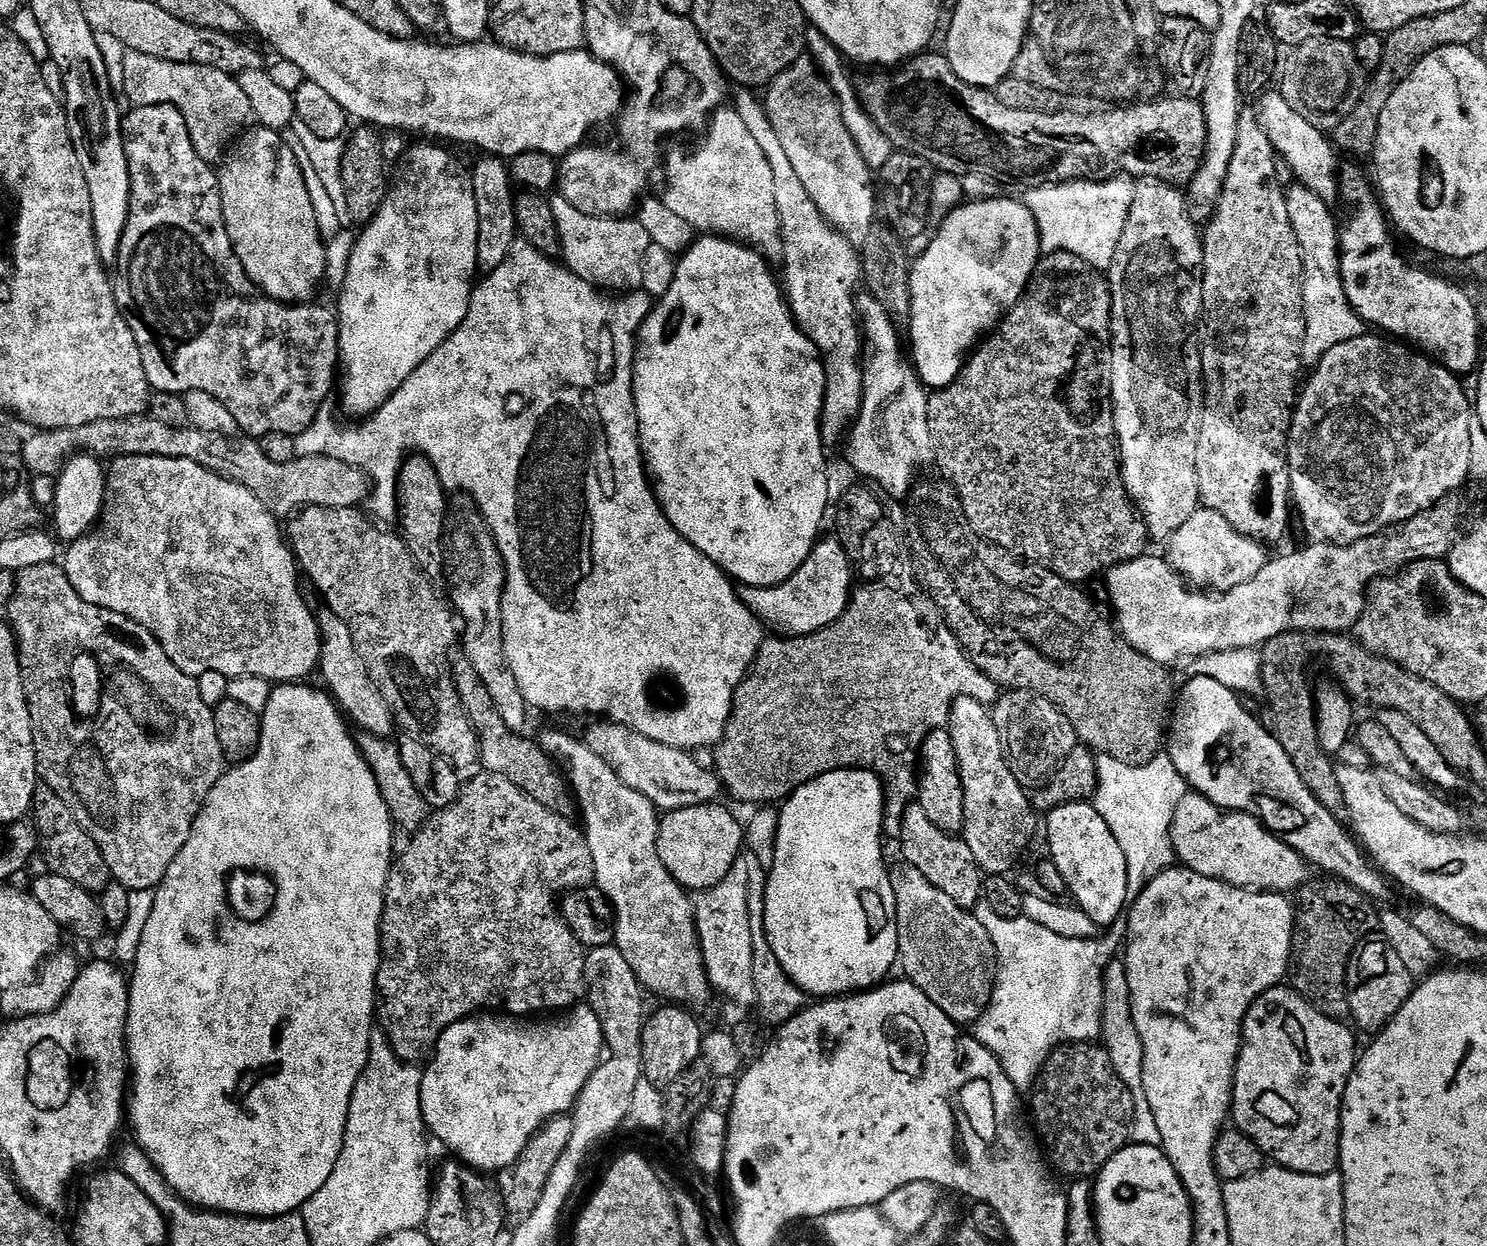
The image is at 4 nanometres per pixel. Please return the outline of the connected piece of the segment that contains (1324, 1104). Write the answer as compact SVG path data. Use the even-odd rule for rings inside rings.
M1277 986L1264 992L1252 1003L1252 1009L1246 1014L1240 1057L1236 1059L1236 1081L1232 1087L1230 1120L1264 1151L1269 1161L1275 1162L1279 1167L1315 1176L1337 1171L1340 1162L1340 1112L1344 1109L1344 1091L1348 1079L1352 1076L1352 1069L1355 1068L1358 1059L1358 1047L1356 1048L1356 1040L1352 1037L1351 1031L1353 1032L1353 1029L1347 1023L1331 1020L1327 1014L1319 1012L1311 1000L1304 999L1299 992L1288 986Z

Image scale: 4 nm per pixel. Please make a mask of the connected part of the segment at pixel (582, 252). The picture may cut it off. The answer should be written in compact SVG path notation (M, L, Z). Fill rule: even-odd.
M564 200L558 206L558 223L560 256L576 277L604 292L644 291L642 264L653 242L638 218L590 215Z

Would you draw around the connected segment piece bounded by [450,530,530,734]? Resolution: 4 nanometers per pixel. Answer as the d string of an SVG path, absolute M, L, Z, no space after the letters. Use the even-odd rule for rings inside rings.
M478 530L478 572L471 582L464 582L466 590L451 590L450 600L461 621L466 625L462 632L462 648L465 648L466 659L472 663L488 688L492 701L503 716L503 721L515 732L527 733L530 709L518 690L518 682L508 668L504 659L504 630L500 623L500 601L504 598L506 573L504 561L492 533ZM494 546L494 550L492 547Z

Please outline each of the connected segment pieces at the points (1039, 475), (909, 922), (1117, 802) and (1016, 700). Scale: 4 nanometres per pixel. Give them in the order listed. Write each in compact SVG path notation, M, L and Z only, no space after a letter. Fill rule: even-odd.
M1078 257L1068 258L1070 268L1074 270L1074 276L1066 280L1072 288L1060 288L1056 286L1056 292L1052 286L1048 288L1048 294L1040 294L1040 276L1032 273L1032 279L1028 281L1026 295L1010 309L1007 316L1000 321L998 327L971 353L970 359L965 363L964 369L958 374L958 378L950 386L933 391L928 397L928 425L932 431L932 439L935 446L940 447L944 455L944 468L949 472L951 483L960 498L960 505L964 508L964 516L968 519L968 525L976 531L984 540L991 544L997 544L1014 556L1029 564L1039 564L1042 568L1049 568L1054 574L1058 574L1064 580L1084 582L1091 576L1103 573L1109 568L1116 568L1131 560L1145 555L1147 544L1150 544L1148 527L1144 519L1136 511L1136 505L1128 496L1124 485L1124 479L1120 476L1120 449L1116 443L1116 431L1114 430L1114 418L1112 417L1112 348L1088 348L1090 328L1088 318L1096 318L1100 322L1098 330L1106 326L1106 314L1112 314L1112 293L1110 284L1096 284L1092 288L1092 278L1084 272L1080 272Z
M903 862L897 863L897 868L891 869L892 889L894 890L894 898L896 899L896 913L898 914L898 938L900 939L900 958L899 967L904 967L903 975L911 980L913 984L918 985L927 996L932 999L938 1007L948 1015L948 1017L961 1026L975 1025L976 1019L984 1013L986 1007L986 988L984 992L984 968L988 970L995 969L996 963L996 947L990 938L990 934L986 930L986 926L982 926L982 922L978 922L978 918L967 908L959 908L956 903L950 899L942 890L938 890L938 886L934 886L934 882L930 882L930 878L926 878L926 874L922 874L922 870L918 870L912 864Z
M1161 752L1140 767L1132 767L1100 753L1095 757L1096 790L1092 795L1092 803L1098 814L1102 815L1106 826L1110 827L1111 834L1122 849L1122 854L1126 856L1127 892L1130 896L1137 896L1158 874L1164 872L1167 867L1179 863L1173 846L1173 818L1178 806L1182 804L1182 799L1190 794L1190 789L1167 752Z
M1008 690L1003 693L1000 701L995 701L991 709L994 726L998 726L998 734L1008 754L1008 765L1018 782L1025 786L1040 786L1051 777L1052 773L1078 746L1076 727L1073 726L1046 698L1037 692Z

